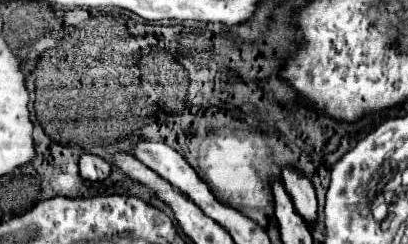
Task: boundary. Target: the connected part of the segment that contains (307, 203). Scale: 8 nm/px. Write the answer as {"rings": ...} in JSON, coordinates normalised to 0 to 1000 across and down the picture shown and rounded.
{"rings":[[[706,684],[691,693],[691,742],[701,791],[721,824],[725,873],[740,881],[755,922],[770,922],[770,889],[779,889],[779,840],[775,840],[775,791],[765,750]]]}

